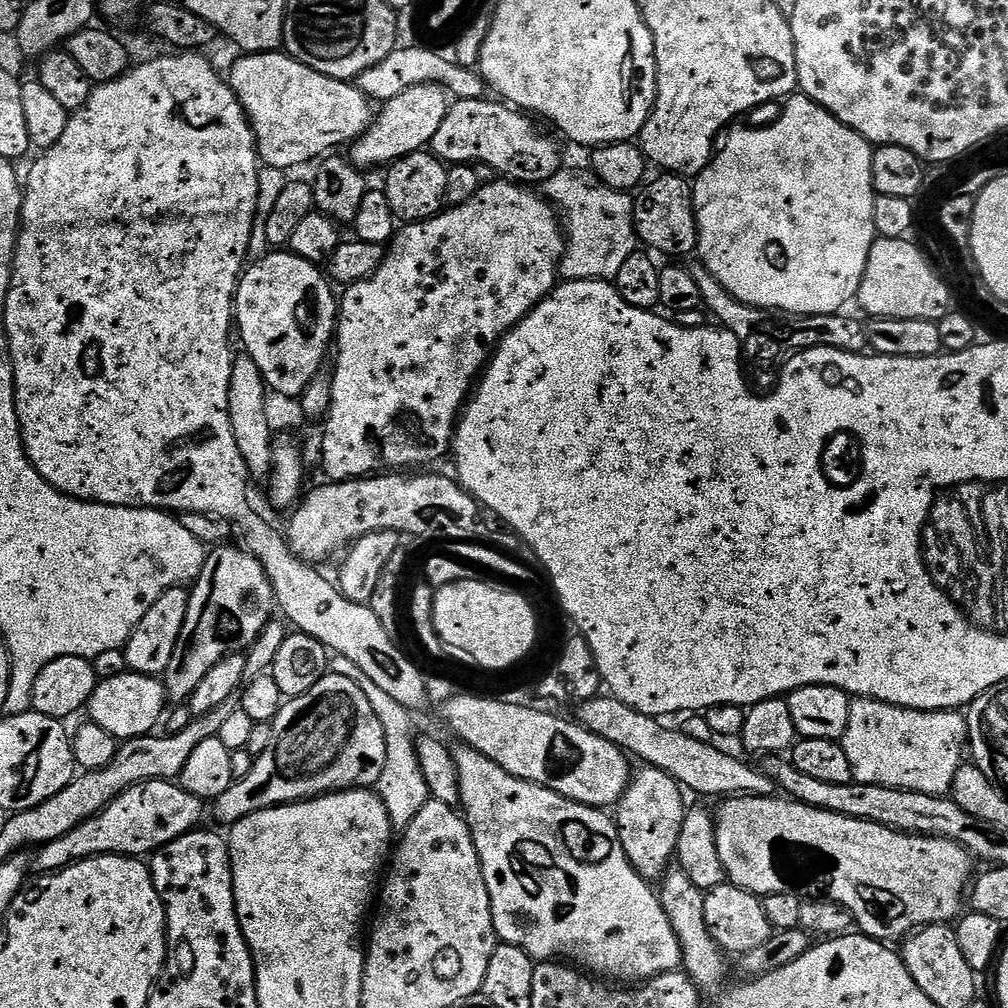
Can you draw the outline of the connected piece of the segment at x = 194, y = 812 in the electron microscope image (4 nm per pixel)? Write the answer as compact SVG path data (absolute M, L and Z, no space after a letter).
M147 780L132 784L125 792L118 793L98 815L74 826L70 834L62 834L62 838L43 845L34 856L35 871L40 874L59 872L61 868L77 864L79 860L89 860L92 856L147 857L187 832L199 829L204 808L205 801L187 792L179 783Z

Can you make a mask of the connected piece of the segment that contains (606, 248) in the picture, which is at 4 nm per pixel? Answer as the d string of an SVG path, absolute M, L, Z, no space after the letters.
M565 166L554 174L542 186L542 195L549 204L558 209L562 217L563 227L566 229L566 247L564 256L560 259L559 275L564 280L607 280L615 281L618 270L622 270L626 258L638 251L638 237L636 223L632 221L632 206L634 196L632 192L619 192L606 182L602 182L596 173L584 168Z

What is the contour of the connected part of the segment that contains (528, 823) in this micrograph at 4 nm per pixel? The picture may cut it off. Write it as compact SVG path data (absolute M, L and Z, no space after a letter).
M457 747L452 757L458 766L462 815L468 821L468 829L472 831L474 846L478 850L478 858L486 882L486 890L490 894L494 930L503 943L518 946L527 956L532 957L533 961L552 962L559 958L561 961L571 962L597 977L607 978L612 982L643 982L652 979L653 976L661 976L663 972L675 972L681 967L680 945L676 943L676 935L670 926L670 918L666 918L662 910L657 889L649 881L643 880L638 870L634 870L630 858L626 858L626 850L622 850L622 842L618 838L615 819L607 811L579 804L540 784L531 784L529 780L518 778L502 770L502 766L486 758L486 754L478 754L478 750L473 748Z

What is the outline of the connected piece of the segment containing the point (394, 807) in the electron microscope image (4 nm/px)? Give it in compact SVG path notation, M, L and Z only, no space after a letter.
M333 655L330 660L330 668L335 675L350 678L350 682L354 682L354 686L358 686L358 690L362 690L362 694L366 694L370 706L374 709L374 714L378 714L378 718L382 722L382 730L386 734L387 760L386 767L382 770L378 791L390 814L393 829L408 828L410 822L414 822L414 818L418 818L418 810L422 810L422 806L426 806L426 802L430 798L426 778L420 765L418 732L412 729L413 713L406 706L402 706L402 702L394 702L394 698L390 698L390 694L384 693L360 667L354 666L354 662L350 662L350 658Z

